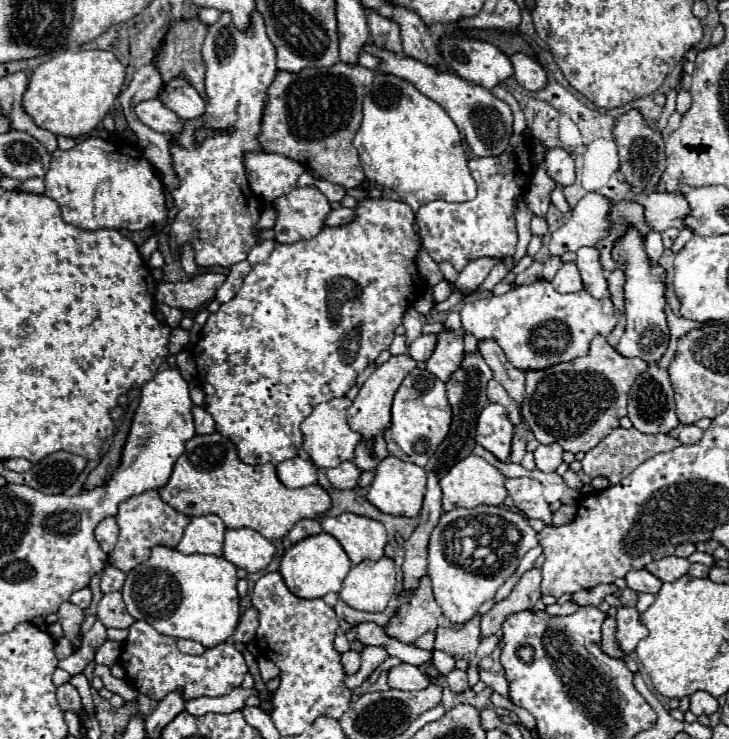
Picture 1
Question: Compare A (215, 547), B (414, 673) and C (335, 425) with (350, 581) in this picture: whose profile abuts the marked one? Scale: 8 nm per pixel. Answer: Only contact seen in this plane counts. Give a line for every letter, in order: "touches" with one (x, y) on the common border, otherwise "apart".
A: apart
B: apart
C: apart

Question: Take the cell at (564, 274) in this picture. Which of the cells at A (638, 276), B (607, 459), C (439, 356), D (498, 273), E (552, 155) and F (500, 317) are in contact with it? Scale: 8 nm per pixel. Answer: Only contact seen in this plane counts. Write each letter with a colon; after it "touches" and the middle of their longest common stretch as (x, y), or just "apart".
A: apart
B: apart
C: apart
D: apart
E: apart
F: touches (563, 292)

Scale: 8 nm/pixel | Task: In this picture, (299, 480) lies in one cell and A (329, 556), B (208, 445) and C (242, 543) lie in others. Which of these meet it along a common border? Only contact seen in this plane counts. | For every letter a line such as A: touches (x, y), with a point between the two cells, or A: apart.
A: apart
B: touches (290, 487)
C: apart

